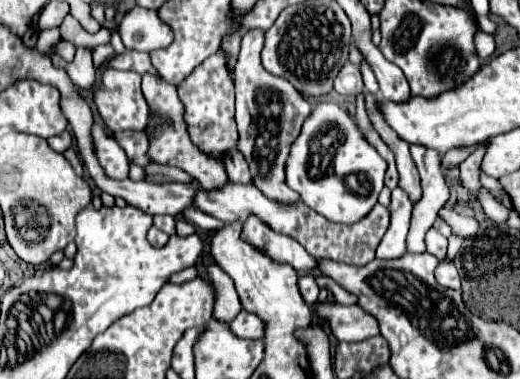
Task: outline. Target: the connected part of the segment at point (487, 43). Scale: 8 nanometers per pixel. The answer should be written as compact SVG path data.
M480 31L476 35L476 47L478 47L478 55L482 61L486 61L492 53L494 53L494 37L486 35L484 31Z

